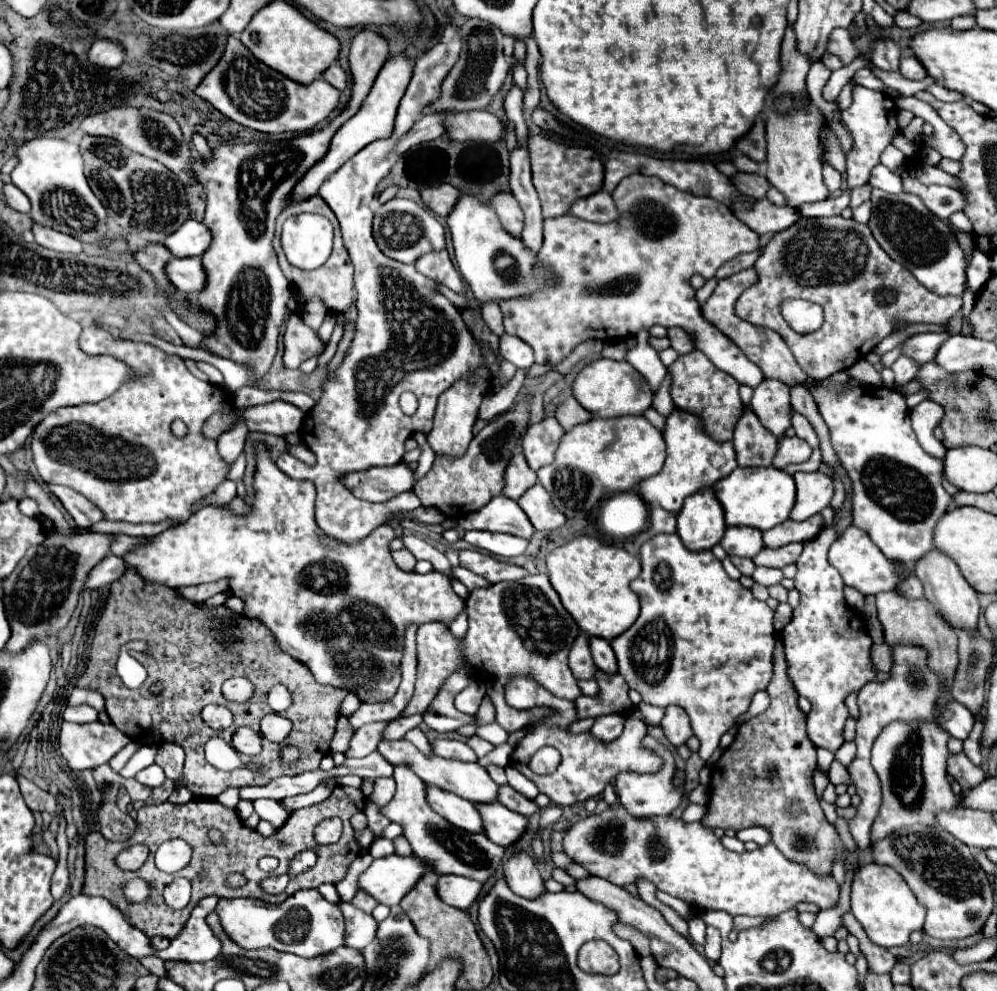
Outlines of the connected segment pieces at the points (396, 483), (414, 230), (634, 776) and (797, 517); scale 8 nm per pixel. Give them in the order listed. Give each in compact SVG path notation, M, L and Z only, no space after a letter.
M399 463L393 467L369 467L369 471L351 471L343 479L345 487L367 501L387 501L403 491L409 491L415 483L409 465Z
M399 197L377 207L375 219L373 219L373 237L379 249L387 257L401 263L415 263L417 257L421 257L423 253L429 253L435 249L439 251L445 247L445 229L433 217L433 213L411 199L399 199Z
M645 735L645 747L657 751L659 755L663 755L663 759L665 759L663 771L659 771L659 773L655 773L655 775L639 775L639 773L621 773L621 775L617 775L617 777L615 777L617 797L619 797L621 805L623 805L629 813L633 813L633 815L637 815L637 817L669 815L669 813L673 813L673 811L681 805L681 801L683 801L683 797L685 797L685 787L683 787L683 785L681 785L681 787L675 787L675 785L673 785L673 777L675 777L675 773L677 773L675 753L673 753L667 745L663 745L661 741L657 741L655 737L651 737L651 735Z
M797 471L793 477L797 483L797 503L791 511L793 521L805 521L821 513L831 503L833 481L827 475L821 471Z

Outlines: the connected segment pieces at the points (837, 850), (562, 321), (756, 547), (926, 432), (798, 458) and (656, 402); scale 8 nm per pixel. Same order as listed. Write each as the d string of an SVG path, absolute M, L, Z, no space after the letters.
M777 637L775 649L773 649L773 679L767 687L767 693L771 697L771 705L765 713L749 719L743 723L729 745L727 751L723 751L721 759L713 765L711 775L711 787L709 787L709 809L703 817L703 823L711 829L747 829L747 827L765 827L771 833L771 843L775 843L777 849L787 859L793 859L795 863L801 863L809 867L815 875L827 877L831 875L833 863L839 855L845 853L845 845L841 843L835 827L825 819L823 809L819 807L819 799L815 795L813 787L813 773L817 767L817 755L813 743L809 743L807 731L805 731L805 713L799 709L797 703L797 691L787 675L787 663L783 653L783 643Z
M641 173L625 177L613 191L613 199L621 215L615 223L599 225L577 219L573 215L545 219L545 239L539 251L539 263L553 267L553 271L559 275L559 283L529 297L501 301L499 307L503 313L505 331L509 335L517 335L533 347L535 363L553 367L569 357L571 351L587 339L627 337L653 325L663 325L667 329L683 327L685 331L689 331L689 335L693 335L693 343L697 343L697 349L703 351L717 367L721 367L721 371L733 375L739 383L757 387L763 381L763 373L729 337L717 331L717 327L713 327L703 317L689 279L695 273L701 273L705 279L715 277L717 269L723 263L741 253L755 251L759 247L759 235L745 223L741 223L723 203L717 203L709 197L689 195L687 191L679 191L677 187L667 185L657 177L647 177Z
M727 527L721 539L721 547L727 555L739 555L753 559L763 549L761 531L753 527Z
M929 399L911 409L913 431L917 433L921 447L925 447L925 451L931 451L931 455L939 457L939 459L943 459L945 451L947 451L943 447L943 443L933 437L933 431L941 423L941 419L943 419L943 409L939 407L939 403L929 401Z
M781 437L777 453L773 457L773 465L777 469L783 469L789 463L801 463L807 461L811 455L811 447L799 439L799 437Z
M667 373L667 377L663 379L663 383L659 385L659 389L657 389L657 393L655 393L655 399L653 399L653 409L659 413L659 415L663 415L663 417L667 417L675 407L673 407L673 399L671 399L671 395L669 395L669 387L671 387L671 379L669 379L669 373Z

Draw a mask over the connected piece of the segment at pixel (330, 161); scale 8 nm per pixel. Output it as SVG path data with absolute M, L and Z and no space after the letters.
M397 53L397 55L389 55L385 65L381 67L369 95L365 97L361 109L341 125L341 129L333 135L329 151L325 153L325 157L321 159L321 163L313 165L307 175L303 175L301 183L297 183L297 187L293 189L293 199L291 203L301 203L307 201L311 197L317 195L317 187L321 187L321 183L333 173L337 171L337 167L341 167L347 159L351 159L355 153L359 153L363 147L367 147L369 143L377 141L377 139L387 139L393 133L393 123L395 123L395 113L399 107L399 101L409 85L409 79L413 75L413 63L405 57L405 53Z

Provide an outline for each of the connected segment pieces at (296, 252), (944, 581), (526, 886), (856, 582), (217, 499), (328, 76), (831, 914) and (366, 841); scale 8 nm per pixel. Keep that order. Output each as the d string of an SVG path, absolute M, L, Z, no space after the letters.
M311 215L311 223L297 223L297 217L291 217L281 233L289 263L303 271L313 271L329 259L333 238L333 226L323 215Z
M933 549L933 551L929 551L929 555L925 555L925 559L917 561L915 575L923 583L925 599L929 599L953 627L957 627L957 629L959 627L965 627L965 629L975 629L977 627L977 617L979 617L979 611L981 611L977 591L965 581L965 577L961 575L961 571L953 563L953 559L949 559L941 551Z
M515 851L505 861L503 871L505 871L505 879L507 879L509 887L517 895L523 895L527 899L535 899L545 891L543 879L537 869L537 861L527 851Z
M847 527L831 545L829 549L829 563L839 571L845 585L855 587L863 595L877 595L879 591L891 591L901 581L909 577L905 567L901 563L893 563L891 559L885 559L881 549L869 539L865 531L859 531L857 527Z
M223 481L221 485L217 485L217 489L215 489L213 493L209 493L205 499L197 501L197 503L193 505L193 511L201 509L201 507L205 507L205 505L227 505L227 503L231 503L235 497L237 497L237 493L235 493L235 483L233 483L233 481Z
M335 61L325 73L323 73L323 79L327 81L327 83L331 83L335 89L339 89L339 91L343 91L345 87L347 87L347 73L345 73L345 69Z
M847 875L845 885L841 887L841 899L839 899L839 907L835 909L827 909L827 911L819 911L815 925L811 927L811 931L821 939L827 935L833 935L843 923L841 923L841 915L849 909L849 885L851 885L851 877Z
M367 825L367 827L359 829L359 831L355 831L355 839L359 841L359 847L361 847L363 851L367 851L367 847L375 841L375 835L373 835L373 831L371 831L369 825Z

